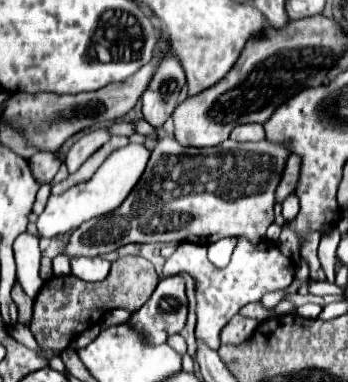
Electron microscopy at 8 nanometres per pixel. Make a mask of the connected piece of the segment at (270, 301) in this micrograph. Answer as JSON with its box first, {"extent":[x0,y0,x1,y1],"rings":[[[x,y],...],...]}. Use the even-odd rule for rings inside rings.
{"extent":[261,290,287,308],"rings":[[[277,290],[277,292],[271,292],[271,294],[265,294],[263,296],[263,300],[261,300],[261,304],[265,306],[265,308],[275,308],[283,298],[287,296],[287,292],[285,290]]]}

